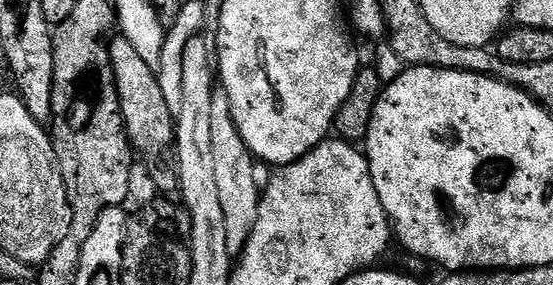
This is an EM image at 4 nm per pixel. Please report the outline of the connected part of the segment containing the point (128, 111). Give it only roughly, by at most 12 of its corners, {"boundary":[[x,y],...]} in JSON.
{"boundary":[[111,38],[126,138],[144,158],[174,147],[176,115],[155,68]]}

